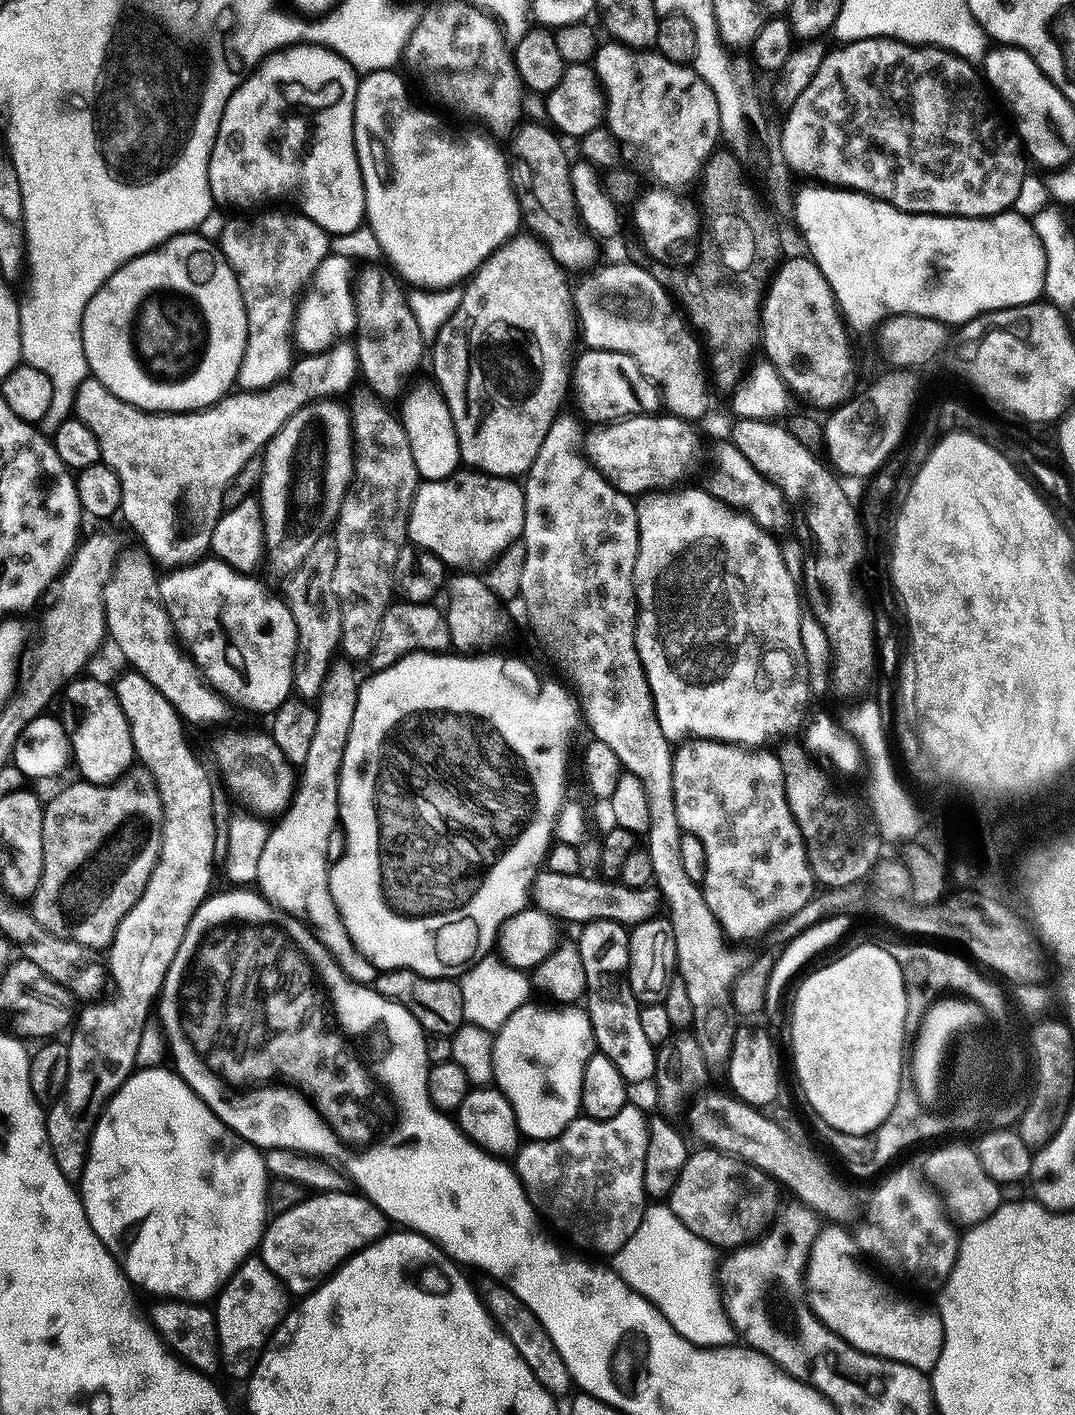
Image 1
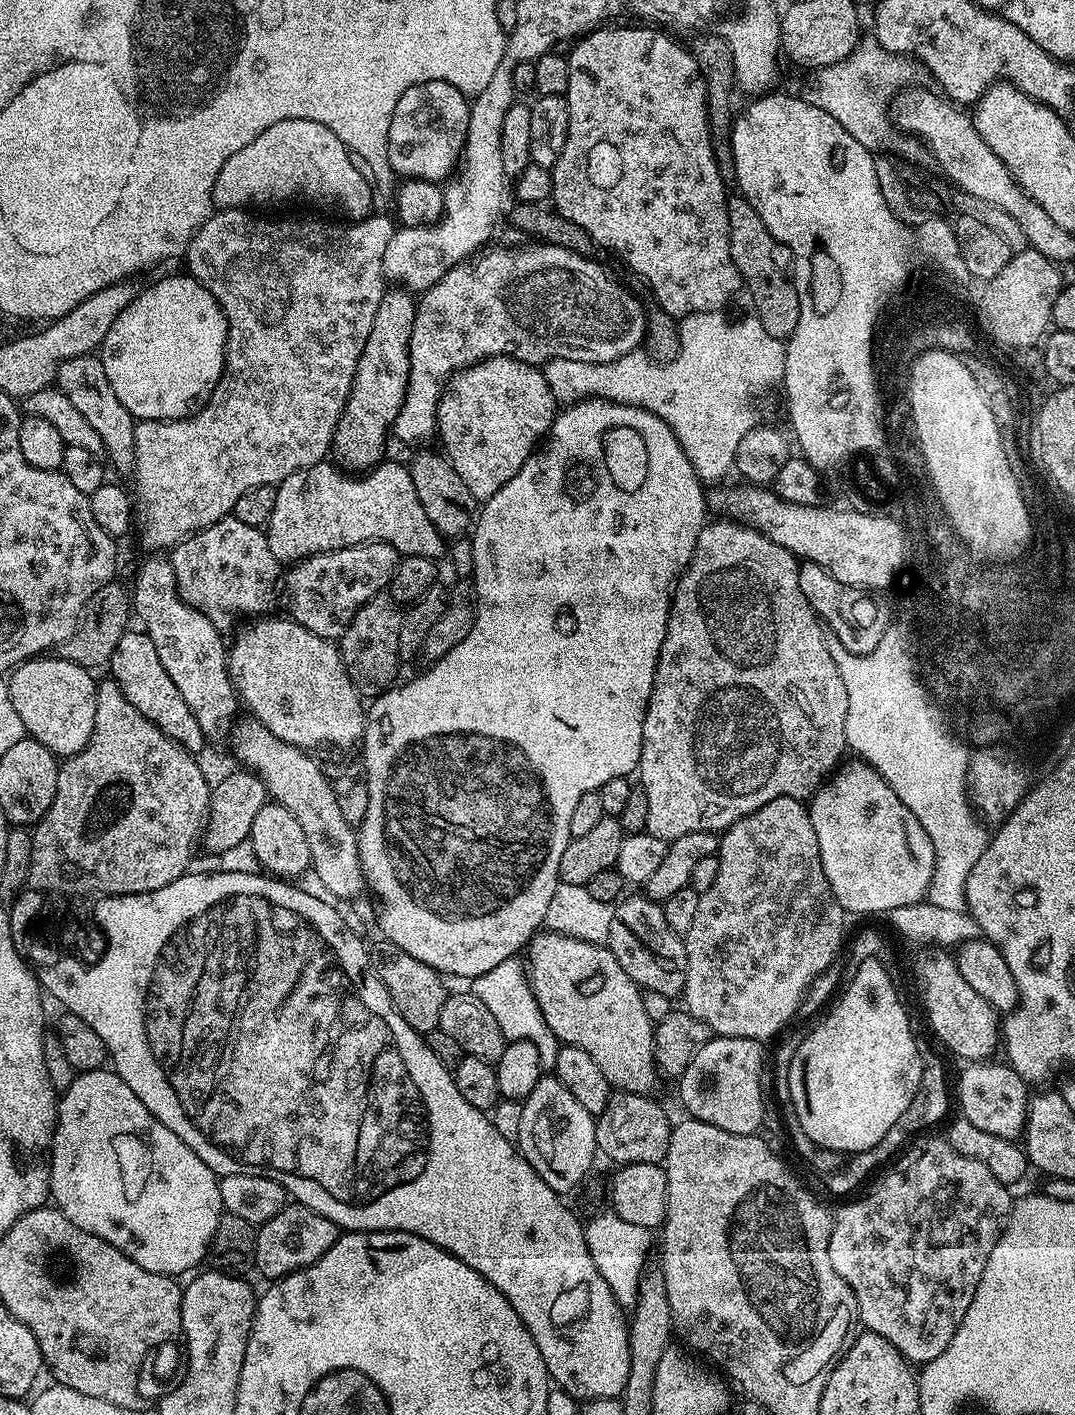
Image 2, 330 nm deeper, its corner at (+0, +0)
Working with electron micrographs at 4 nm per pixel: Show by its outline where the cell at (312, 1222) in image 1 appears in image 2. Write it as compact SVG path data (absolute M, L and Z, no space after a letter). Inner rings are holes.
M289 1202L282 1211L274 1214L274 1218L256 1228L254 1268L265 1276L265 1281L275 1282L281 1276L318 1262L318 1258L322 1258L322 1254L326 1254L326 1250L330 1250L330 1246L334 1246L334 1242L341 1235L341 1229L334 1222L330 1222L330 1218L301 1204Z

